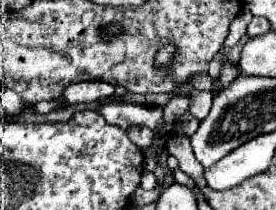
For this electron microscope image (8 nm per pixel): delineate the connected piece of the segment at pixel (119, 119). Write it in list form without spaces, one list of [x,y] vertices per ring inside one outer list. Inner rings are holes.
[[[109,103],[109,105],[103,105],[99,111],[107,119],[107,123],[113,123],[121,129],[143,125],[143,127],[149,127],[153,133],[157,133],[163,125],[163,107],[159,105]]]

